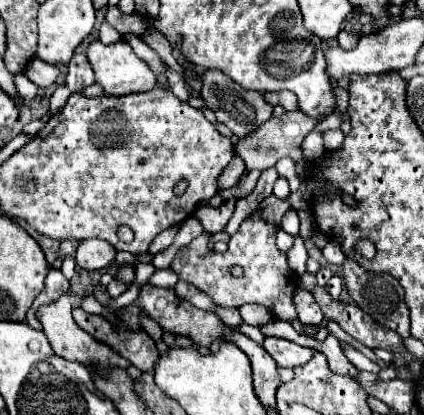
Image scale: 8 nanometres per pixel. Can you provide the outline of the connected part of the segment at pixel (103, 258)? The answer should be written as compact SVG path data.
M87 239L79 243L75 261L77 261L77 267L85 271L105 269L115 261L115 249L103 239Z

